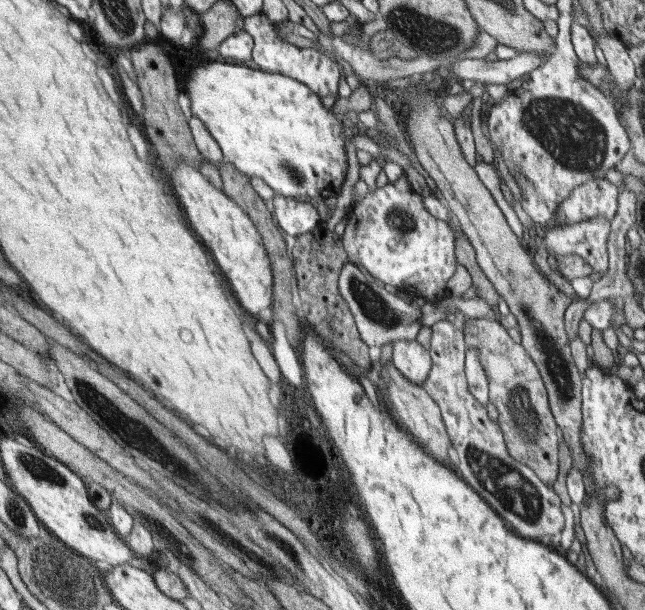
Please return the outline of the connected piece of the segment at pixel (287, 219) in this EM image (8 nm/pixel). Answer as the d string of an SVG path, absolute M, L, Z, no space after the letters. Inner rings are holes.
M277 193L272 199L276 222L284 234L294 237L305 235L322 223L314 201L297 200Z

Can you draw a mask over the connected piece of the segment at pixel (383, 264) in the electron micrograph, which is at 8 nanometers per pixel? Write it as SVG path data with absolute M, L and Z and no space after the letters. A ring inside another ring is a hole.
M405 176L382 188L368 191L364 198L353 202L346 212L346 229L341 236L341 244L348 255L348 261L368 272L383 285L389 284L396 289L412 288L421 295L421 301L439 301L448 294L448 283L457 272L456 234L442 221L442 216L434 216L426 208L426 196L414 188L414 180Z

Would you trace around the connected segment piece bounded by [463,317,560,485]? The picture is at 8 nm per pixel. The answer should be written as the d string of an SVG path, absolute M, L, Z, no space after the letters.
M465 318L464 344L478 352L480 364L488 378L489 401L499 412L498 424L509 446L514 460L533 469L546 484L554 485L558 476L558 426L549 404L548 389L543 383L534 361L527 355L524 347L509 337L507 329L493 318Z

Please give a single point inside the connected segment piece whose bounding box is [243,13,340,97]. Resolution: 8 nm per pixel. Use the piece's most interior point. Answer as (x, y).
(278, 55)

